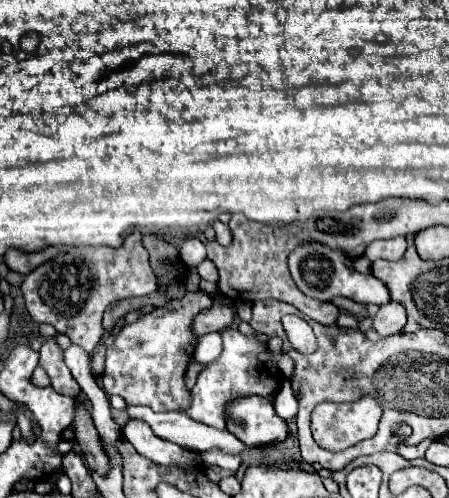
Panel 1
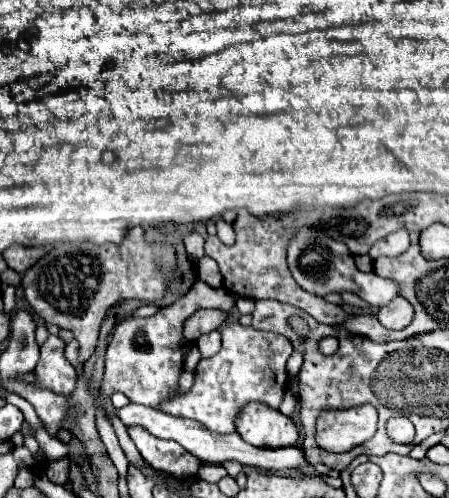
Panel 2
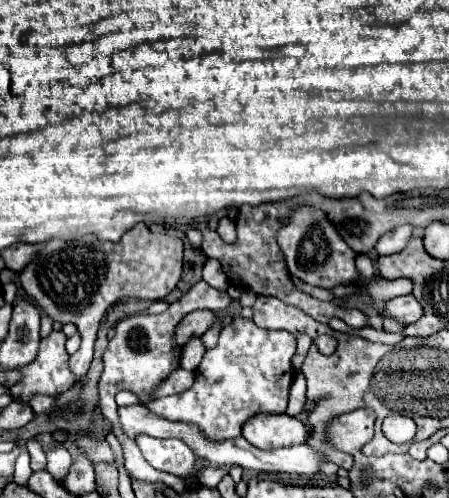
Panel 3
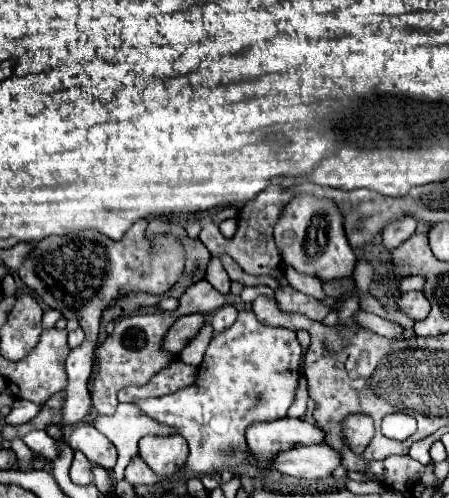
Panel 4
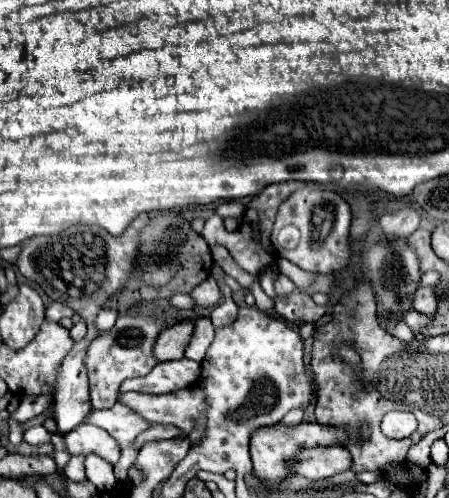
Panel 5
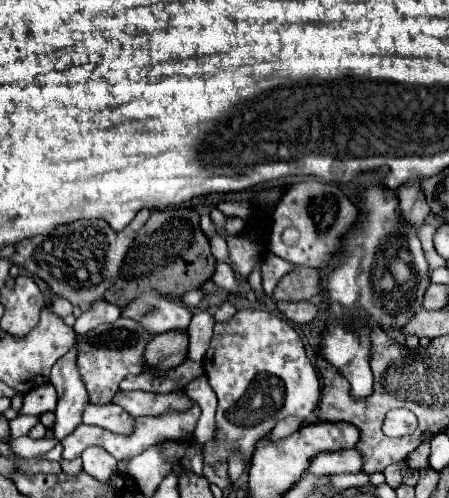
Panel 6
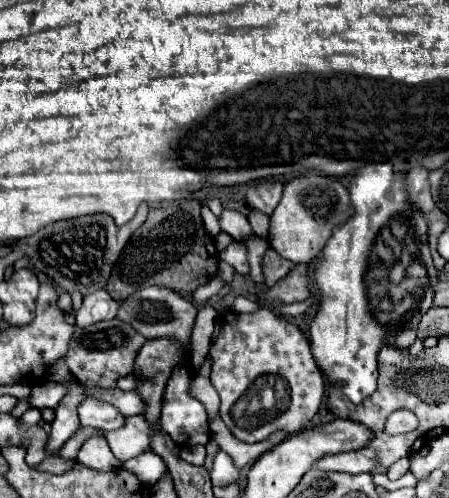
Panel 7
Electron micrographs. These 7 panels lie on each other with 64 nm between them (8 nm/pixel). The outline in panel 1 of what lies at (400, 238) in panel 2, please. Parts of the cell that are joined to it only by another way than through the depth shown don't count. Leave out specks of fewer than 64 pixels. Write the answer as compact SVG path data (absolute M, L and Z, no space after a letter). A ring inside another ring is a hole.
M396 236L396 238L390 238L390 240L376 240L372 242L364 256L368 260L378 260L378 258L384 258L384 260L400 260L400 256L406 252L406 238L404 236Z

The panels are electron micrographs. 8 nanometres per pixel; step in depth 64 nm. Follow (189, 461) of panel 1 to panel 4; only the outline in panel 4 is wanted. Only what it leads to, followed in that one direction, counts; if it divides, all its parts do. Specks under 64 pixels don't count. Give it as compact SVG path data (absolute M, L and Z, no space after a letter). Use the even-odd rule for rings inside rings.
M180 434L144 436L140 440L140 458L160 478L170 478L188 458L188 442Z

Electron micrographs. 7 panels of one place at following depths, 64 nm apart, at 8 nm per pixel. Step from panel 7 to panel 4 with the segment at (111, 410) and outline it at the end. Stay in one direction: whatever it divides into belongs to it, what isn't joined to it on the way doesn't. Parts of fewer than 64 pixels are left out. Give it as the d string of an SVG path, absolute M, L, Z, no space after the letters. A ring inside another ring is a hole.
M118 404L116 412L112 416L98 414L94 418L94 426L104 432L112 444L118 448L118 462L112 468L116 480L124 480L124 470L130 464L130 460L138 454L138 440L146 434L166 436L174 434L174 428L162 426L156 420L144 416L134 404Z

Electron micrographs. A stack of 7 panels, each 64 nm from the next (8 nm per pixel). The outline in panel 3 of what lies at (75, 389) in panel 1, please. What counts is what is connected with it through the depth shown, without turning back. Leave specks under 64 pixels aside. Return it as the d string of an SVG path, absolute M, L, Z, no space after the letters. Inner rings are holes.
M52 330L50 336L40 340L36 358L30 364L18 368L22 372L22 380L10 386L14 398L30 402L36 394L56 396L74 384L74 376L68 372L68 352L64 344L66 336L62 330Z

